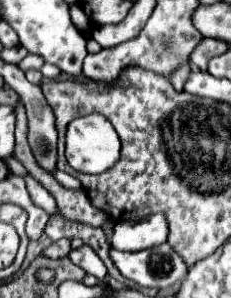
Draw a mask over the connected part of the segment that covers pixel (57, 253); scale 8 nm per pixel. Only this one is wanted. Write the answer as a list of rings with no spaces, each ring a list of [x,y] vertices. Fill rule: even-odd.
[[[60,239],[60,241],[52,243],[52,245],[44,251],[44,255],[52,257],[52,259],[62,259],[62,257],[68,257],[68,253],[70,253],[70,239]]]

